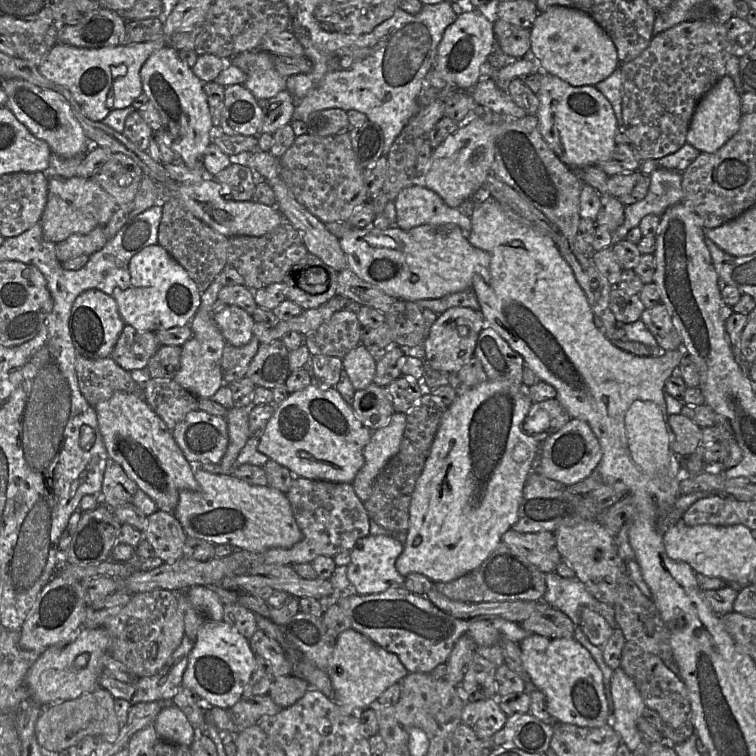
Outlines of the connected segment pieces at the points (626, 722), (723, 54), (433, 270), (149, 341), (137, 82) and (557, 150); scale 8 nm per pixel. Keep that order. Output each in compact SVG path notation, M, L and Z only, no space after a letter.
M621 667L613 670L610 689L614 706L609 724L633 752L642 741L637 721L646 705L636 684Z
M688 20L654 35L649 46L637 57L620 63L623 77L623 127L637 159L641 162L659 159L676 152L686 143L686 135L697 103L726 75L727 63L731 56L724 24Z
M425 224L410 230L398 226L385 230L373 226L352 228L339 240L347 258L347 267L396 300L416 302L442 298L470 289L476 274L487 282L490 279L490 254L474 247L467 234L454 224Z
M125 324L110 357L129 372L144 369L160 346L154 332L142 332Z
M153 40L87 49L57 43L45 55L38 69L46 79L67 89L89 120L102 122L111 111L131 106L143 93L140 70L155 51L166 45L164 40Z
M543 72L540 89L534 94L539 101L536 116L540 133L549 148L565 165L577 170L584 166L598 165L610 158L617 145L617 119L610 102L595 86L572 86L557 76Z

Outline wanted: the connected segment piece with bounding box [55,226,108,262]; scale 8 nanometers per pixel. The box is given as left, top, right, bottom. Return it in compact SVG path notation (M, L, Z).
M105 226L96 227L87 234L71 234L56 243L55 253L60 262L101 250L107 243Z

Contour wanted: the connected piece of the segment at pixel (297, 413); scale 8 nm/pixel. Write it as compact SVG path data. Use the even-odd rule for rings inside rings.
M314 381L303 390L290 393L275 407L274 414L259 438L258 450L287 467L296 476L352 483L365 463L364 448L371 436L372 430L358 420L352 405L347 403L336 389L323 387Z

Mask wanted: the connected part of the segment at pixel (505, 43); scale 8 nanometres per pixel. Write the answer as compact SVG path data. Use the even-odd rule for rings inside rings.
M498 18L492 24L496 48L517 59L530 56L530 29L519 28Z

